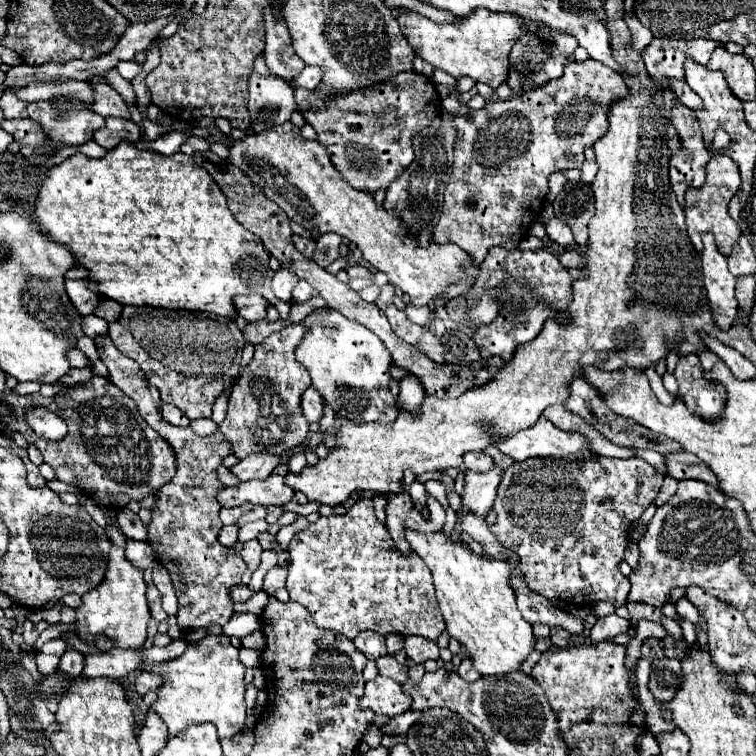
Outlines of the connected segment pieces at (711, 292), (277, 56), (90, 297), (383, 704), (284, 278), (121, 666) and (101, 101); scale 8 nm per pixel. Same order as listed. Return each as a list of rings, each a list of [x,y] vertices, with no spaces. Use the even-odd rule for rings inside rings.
[[[703,233],[703,243],[705,249],[701,253],[701,259],[709,305],[717,325],[721,329],[729,329],[737,317],[735,277],[729,273],[727,257],[715,247],[715,239],[711,233]]]
[[[271,9],[265,11],[265,31],[267,31],[267,45],[263,57],[269,71],[283,79],[297,77],[305,65],[291,47],[287,25],[283,21],[275,21]]]
[[[69,279],[67,283],[67,295],[75,303],[77,311],[81,315],[91,315],[95,313],[95,307],[99,305],[99,295],[93,291],[93,283],[87,279]]]
[[[379,675],[365,685],[365,695],[361,697],[359,705],[363,709],[373,709],[375,713],[395,717],[411,709],[411,695],[407,695],[403,691],[403,685],[395,683],[395,679]]]
[[[285,261],[273,275],[273,293],[277,299],[281,301],[289,301],[291,299],[291,291],[293,287],[299,283],[299,277],[295,275],[295,271],[291,269],[291,261]]]
[[[177,639],[171,641],[167,647],[149,647],[149,649],[111,649],[111,651],[97,651],[89,659],[85,659],[85,677],[125,677],[127,673],[139,669],[141,665],[157,665],[163,661],[171,661],[179,657],[187,649],[187,641]]]
[[[93,75],[87,79],[87,83],[93,87],[95,95],[95,111],[103,117],[125,117],[131,119],[131,113],[121,99],[121,95],[107,83],[105,75]]]

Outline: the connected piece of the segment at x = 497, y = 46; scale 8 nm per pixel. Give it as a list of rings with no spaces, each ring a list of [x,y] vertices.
[[[401,7],[397,21],[407,41],[421,59],[425,59],[437,69],[447,71],[455,79],[471,77],[473,81],[487,83],[493,89],[507,81],[509,49],[521,35],[525,35],[515,15],[491,13],[481,7],[467,15],[467,19],[455,19],[449,23],[435,23],[417,11]]]

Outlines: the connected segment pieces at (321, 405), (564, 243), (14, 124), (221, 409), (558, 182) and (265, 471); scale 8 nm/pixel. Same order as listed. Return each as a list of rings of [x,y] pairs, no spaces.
[[[309,387],[309,389],[303,393],[301,407],[303,407],[303,413],[305,413],[305,417],[307,417],[309,423],[321,421],[323,415],[325,415],[325,399],[323,399],[313,387]]]
[[[551,219],[545,225],[545,231],[547,231],[547,237],[551,241],[555,241],[557,245],[561,245],[561,247],[571,247],[575,243],[571,229],[563,221],[559,221],[559,219]]]
[[[29,117],[25,119],[5,119],[3,129],[9,131],[19,143],[21,143],[21,155],[31,155],[37,147],[41,147],[47,139],[47,133],[43,133],[43,129]]]
[[[233,387],[229,388],[223,395],[219,396],[217,401],[215,401],[212,409],[212,420],[219,424],[225,418],[227,411],[228,398]]]
[[[553,173],[553,175],[549,177],[549,193],[547,193],[547,201],[549,201],[549,203],[557,197],[557,193],[563,189],[565,183],[567,183],[567,179],[563,177],[563,173]]]
[[[249,455],[247,459],[239,461],[237,465],[231,467],[231,471],[241,479],[241,481],[251,481],[251,479],[267,479],[271,471],[283,461],[283,455]]]

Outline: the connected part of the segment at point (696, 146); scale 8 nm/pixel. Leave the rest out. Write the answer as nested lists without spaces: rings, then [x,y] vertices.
[[[679,103],[673,107],[673,125],[679,129],[677,133],[683,139],[683,149],[669,161],[669,179],[679,205],[685,207],[685,193],[691,185],[699,185],[693,179],[705,179],[705,165],[711,155],[703,147],[699,123],[689,107]]]

